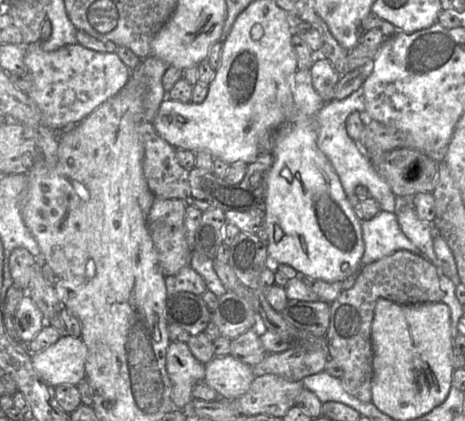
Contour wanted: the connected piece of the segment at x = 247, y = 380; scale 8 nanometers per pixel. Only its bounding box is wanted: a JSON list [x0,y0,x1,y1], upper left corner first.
[204,354,254,399]

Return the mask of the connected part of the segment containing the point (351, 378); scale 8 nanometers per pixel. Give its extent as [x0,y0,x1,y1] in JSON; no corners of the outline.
[325,250,443,402]

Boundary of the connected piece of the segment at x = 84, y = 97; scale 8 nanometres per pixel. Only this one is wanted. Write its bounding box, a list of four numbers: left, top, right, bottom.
[24,43,131,131]

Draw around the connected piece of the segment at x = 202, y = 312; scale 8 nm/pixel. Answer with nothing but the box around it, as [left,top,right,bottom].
[165,291,211,335]

